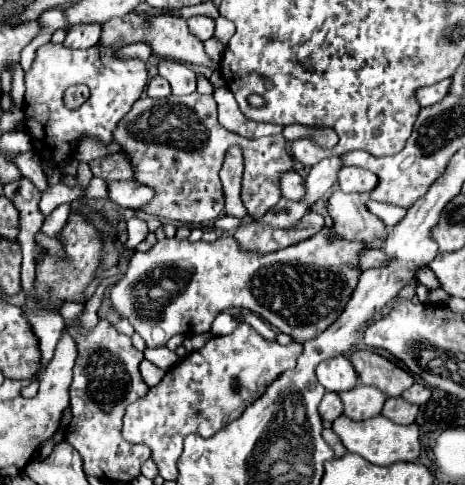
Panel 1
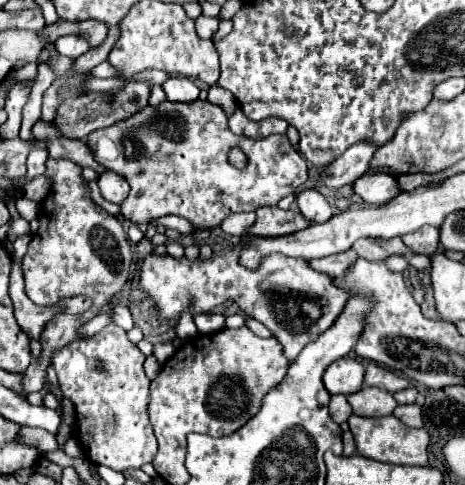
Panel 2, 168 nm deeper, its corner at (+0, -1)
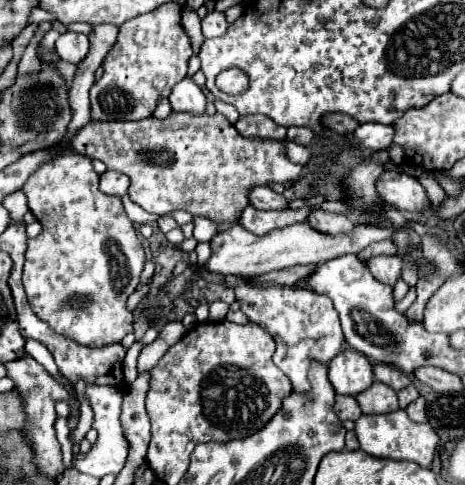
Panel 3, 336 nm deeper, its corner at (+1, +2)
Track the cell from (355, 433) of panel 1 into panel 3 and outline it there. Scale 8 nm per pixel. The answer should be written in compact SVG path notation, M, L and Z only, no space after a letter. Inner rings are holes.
M403 409L387 415L361 415L355 421L355 433L365 453L383 459L409 459L419 463L421 467L431 467L435 447L439 441L437 433L429 423L413 423Z

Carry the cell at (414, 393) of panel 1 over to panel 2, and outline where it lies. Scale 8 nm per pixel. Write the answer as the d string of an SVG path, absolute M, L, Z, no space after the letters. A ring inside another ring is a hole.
M406 388L402 392L394 394L398 404L424 404L424 396L416 388Z

